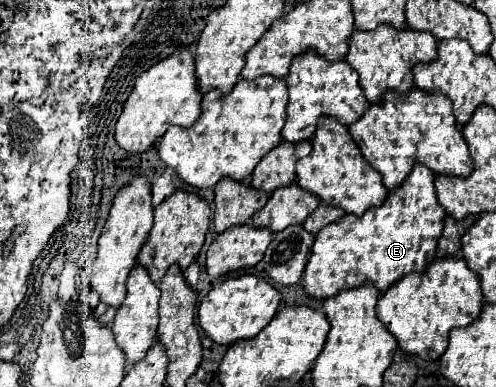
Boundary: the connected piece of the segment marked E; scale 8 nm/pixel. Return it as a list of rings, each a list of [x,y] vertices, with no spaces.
[[[416,163],[402,185],[394,187],[380,207],[370,207],[362,217],[348,213],[316,235],[302,279],[306,293],[322,301],[368,279],[378,291],[386,291],[402,275],[422,273],[436,257],[444,217],[446,211],[440,207],[434,191],[434,173],[426,165]]]

